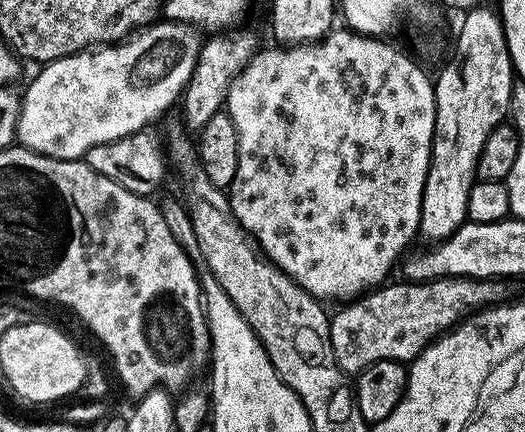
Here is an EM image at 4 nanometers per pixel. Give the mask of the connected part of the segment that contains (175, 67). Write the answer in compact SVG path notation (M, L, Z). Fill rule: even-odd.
M165 18L118 43L48 61L42 67L45 69L23 88L16 143L41 156L79 160L91 150L91 146L148 129L152 120L159 119L172 104L174 107L180 101L195 70L202 43L202 33L192 24L180 24Z

